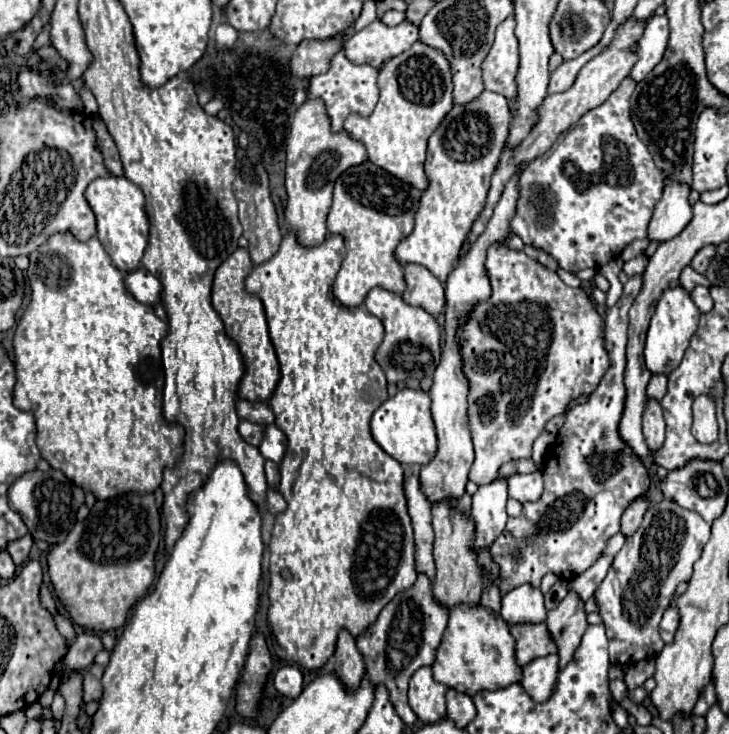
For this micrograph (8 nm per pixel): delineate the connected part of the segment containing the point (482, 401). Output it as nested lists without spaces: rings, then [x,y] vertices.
[[[498,244],[488,248],[486,270],[492,282],[492,296],[476,306],[460,330],[464,372],[470,380],[468,422],[476,450],[468,478],[476,484],[496,480],[500,466],[510,460],[530,458],[532,444],[542,434],[546,422],[562,414],[572,398],[592,394],[610,366],[608,352],[602,344],[602,316],[582,288],[566,286],[554,270],[520,250]]]

